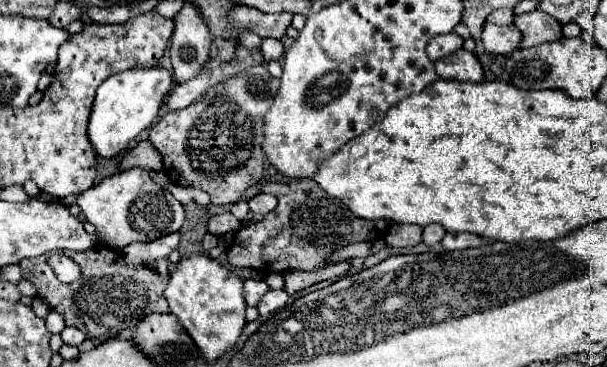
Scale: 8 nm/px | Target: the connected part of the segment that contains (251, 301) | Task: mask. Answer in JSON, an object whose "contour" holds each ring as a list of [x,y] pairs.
{"contour":[[[249,279],[249,281],[245,281],[245,301],[247,301],[247,305],[257,305],[259,299],[267,291],[269,291],[269,287],[261,279]]]}

